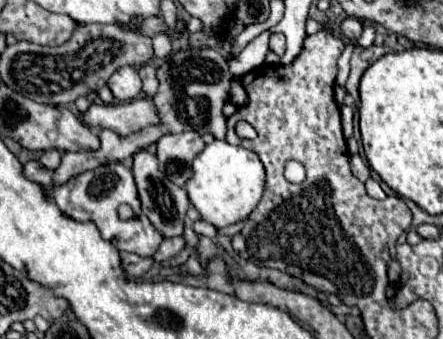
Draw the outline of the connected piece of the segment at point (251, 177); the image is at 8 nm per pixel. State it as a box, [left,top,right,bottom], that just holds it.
[186,139,264,229]

